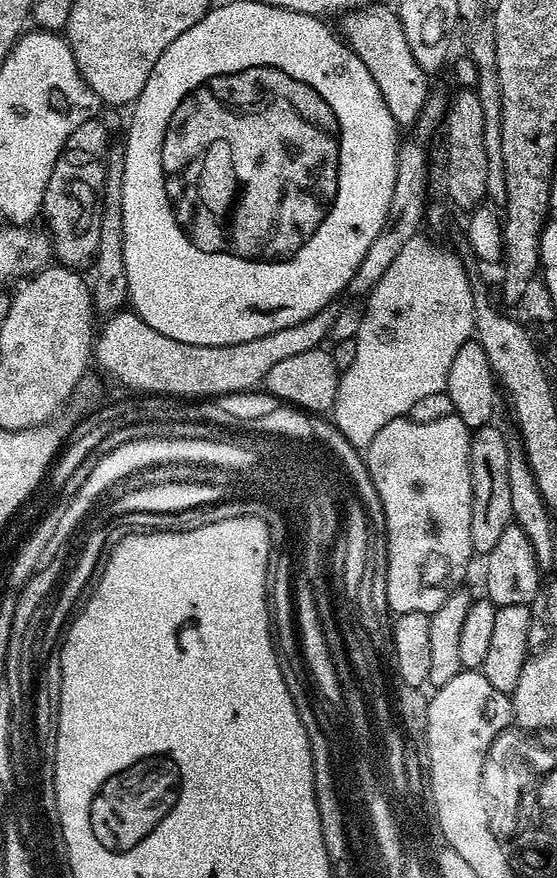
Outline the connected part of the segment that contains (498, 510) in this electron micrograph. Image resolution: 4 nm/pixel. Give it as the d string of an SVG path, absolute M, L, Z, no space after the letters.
M495 423L488 424L484 428L477 428L472 432L470 442L470 486L472 487L472 517L470 518L470 542L473 553L477 557L484 558L490 550L494 550L498 538L513 523L510 510L510 456L508 454L509 437L506 438L496 429Z

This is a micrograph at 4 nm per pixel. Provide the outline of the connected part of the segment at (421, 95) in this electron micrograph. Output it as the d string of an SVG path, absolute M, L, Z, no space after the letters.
M372 4L369 8L361 6L347 13L340 22L339 31L342 33L344 43L354 54L358 54L358 58L362 58L366 70L370 70L370 78L378 82L378 90L382 90L382 102L386 102L397 125L415 125L424 103L428 100L430 76L415 61L410 45L406 42L400 17L392 8Z

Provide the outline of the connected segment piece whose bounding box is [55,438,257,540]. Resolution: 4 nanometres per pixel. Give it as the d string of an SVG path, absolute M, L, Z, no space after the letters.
M138 438L138 442L125 442L123 446L118 446L118 450L110 450L98 466L94 466L90 478L86 478L86 483L82 490L70 501L65 503L58 520L58 529L55 531L56 539L63 540L68 537L78 526L84 516L91 513L89 501L99 489L105 484L112 483L117 477L124 476L124 473L133 472L133 469L146 466L166 466L167 464L201 464L202 466L214 466L215 468L230 468L233 473L240 474L240 471L252 470L252 456L257 449L244 444L231 444L231 439L207 440L206 438Z

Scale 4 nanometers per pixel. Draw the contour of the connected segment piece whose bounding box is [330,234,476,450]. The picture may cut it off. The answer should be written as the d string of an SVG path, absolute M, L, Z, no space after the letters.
M417 234L402 246L398 258L394 258L386 274L378 278L378 286L368 293L363 305L364 317L355 336L355 359L349 369L341 371L338 394L330 410L336 428L354 447L367 450L370 442L374 442L374 434L378 434L386 422L407 417L410 406L415 406L424 396L447 389L454 354L462 350L467 340L473 339L476 331L473 277L468 276L462 263L459 255L451 256L444 249L435 248L424 234Z

